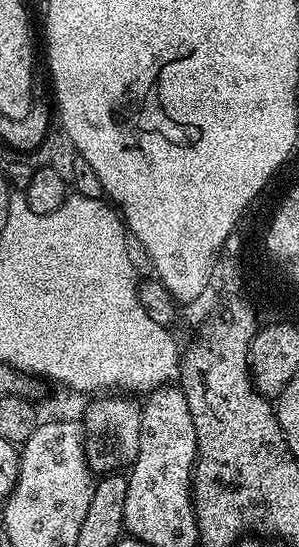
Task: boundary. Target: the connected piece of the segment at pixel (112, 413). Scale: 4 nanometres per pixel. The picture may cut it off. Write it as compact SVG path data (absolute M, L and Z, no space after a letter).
M109 393L97 397L85 411L83 418L85 457L94 476L124 472L133 466L139 453L141 409L136 398L121 393Z

